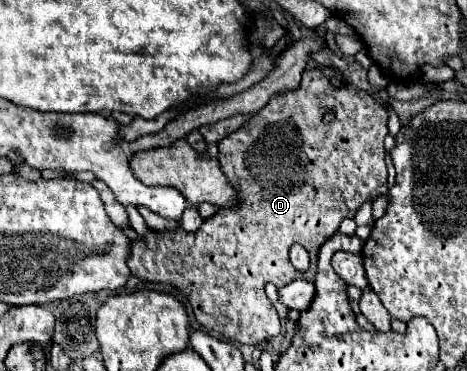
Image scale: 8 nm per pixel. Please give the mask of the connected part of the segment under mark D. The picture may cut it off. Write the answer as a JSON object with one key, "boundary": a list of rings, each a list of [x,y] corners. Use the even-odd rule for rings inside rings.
{"boundary":[[[319,69],[305,71],[297,89],[271,97],[243,127],[219,141],[219,163],[237,191],[237,203],[217,209],[213,217],[203,221],[197,233],[186,232],[179,225],[175,233],[151,231],[141,241],[133,241],[129,255],[131,273],[143,281],[173,285],[191,303],[197,321],[207,331],[219,333],[225,339],[257,345],[267,341],[267,337],[279,335],[281,323],[265,293],[265,283],[271,281],[283,287],[295,279],[315,279],[319,247],[339,231],[339,223],[345,217],[355,217],[359,207],[387,183],[383,149],[383,139],[389,133],[387,121],[387,107],[379,105],[367,91],[353,85],[333,87]],[[327,111],[335,115],[331,123],[323,121]],[[293,243],[301,243],[311,255],[311,265],[305,273],[291,275],[287,251]]]}

